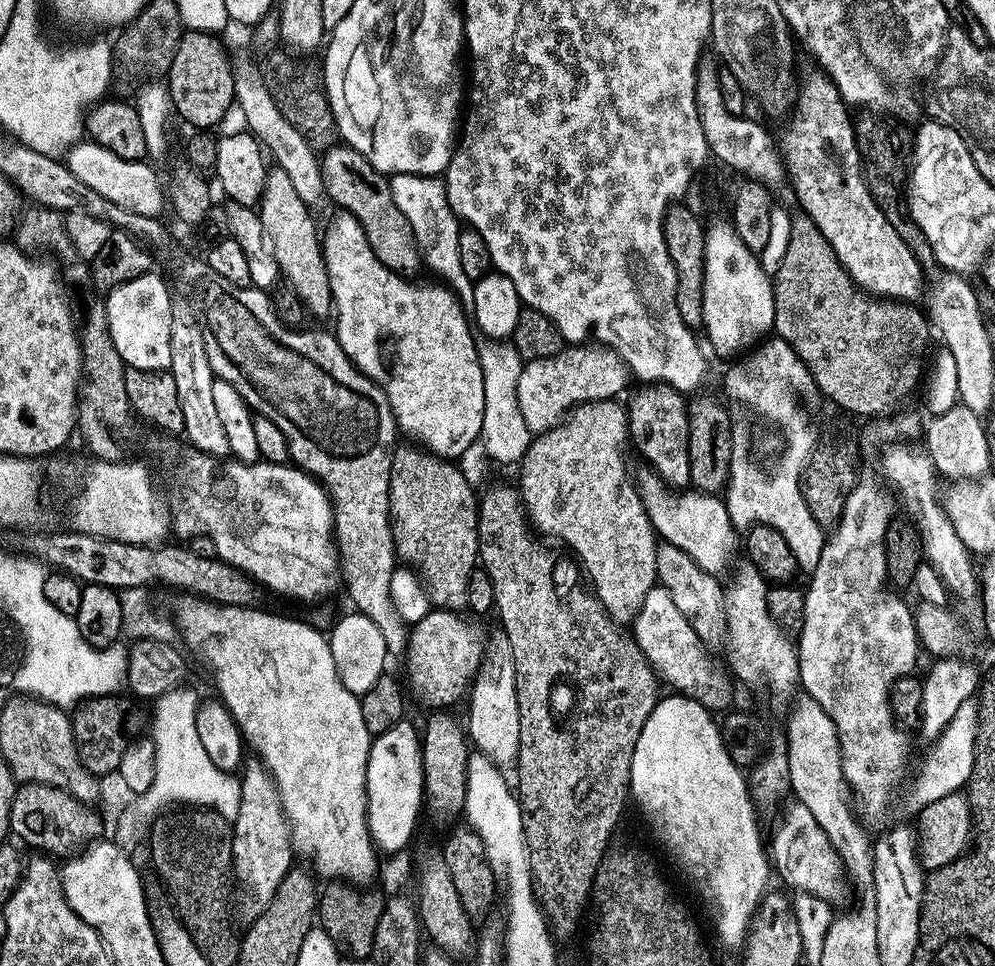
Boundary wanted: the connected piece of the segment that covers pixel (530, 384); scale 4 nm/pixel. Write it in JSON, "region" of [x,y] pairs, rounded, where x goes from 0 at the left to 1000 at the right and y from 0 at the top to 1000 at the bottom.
{"region":[[[590,355],[569,358],[553,371],[532,373],[526,378],[520,395],[521,422],[534,448],[551,447],[558,439],[564,438],[580,418],[622,411],[631,393],[631,380],[614,360]]]}

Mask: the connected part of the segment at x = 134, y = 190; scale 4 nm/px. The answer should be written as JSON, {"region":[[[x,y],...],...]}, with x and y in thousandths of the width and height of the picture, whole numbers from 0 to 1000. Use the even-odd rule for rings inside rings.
{"region":[[[79,147],[72,150],[66,158],[66,169],[74,180],[74,184],[78,184],[78,188],[82,188],[90,197],[103,201],[103,205],[107,205],[135,222],[158,225],[161,222],[161,214],[164,211],[166,214],[167,209],[163,195],[162,192],[160,195],[157,184],[153,180],[152,169],[124,166],[119,164],[119,159],[111,159],[111,155],[91,147]]]}

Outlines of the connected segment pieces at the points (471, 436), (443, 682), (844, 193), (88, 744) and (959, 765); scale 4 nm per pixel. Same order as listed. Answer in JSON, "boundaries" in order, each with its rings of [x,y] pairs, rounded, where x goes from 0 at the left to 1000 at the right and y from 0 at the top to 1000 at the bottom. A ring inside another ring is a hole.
{"boundaries":[[[[342,217],[337,220],[339,224],[330,232],[330,237],[324,240],[324,256],[326,258],[326,271],[330,287],[332,288],[332,300],[334,301],[334,317],[336,320],[336,328],[338,327],[338,340],[336,339],[336,347],[339,354],[344,358],[346,365],[358,376],[358,381],[364,387],[371,389],[383,404],[388,408],[388,412],[392,416],[392,424],[398,434],[398,442],[403,448],[406,447],[411,457],[417,458],[421,463],[430,465],[435,472],[445,472],[447,474],[462,474],[466,467],[478,460],[483,454],[482,446],[485,437],[485,420],[488,416],[488,405],[485,403],[484,379],[481,378],[480,352],[474,349],[475,341],[472,339],[472,331],[467,326],[458,308],[457,303],[447,296],[445,293],[438,294],[413,294],[409,285],[401,282],[393,282],[384,271],[380,271],[380,267],[376,263],[376,259],[372,259],[372,251],[368,251],[368,242],[364,238],[364,234],[356,222]]],[[[435,628],[433,631],[430,633],[428,636],[428,640],[424,640],[418,646],[413,647],[411,656],[410,656],[410,674],[406,676],[404,680],[404,686],[410,690],[410,708],[409,711],[412,713],[414,711],[414,716],[416,719],[419,720],[420,724],[423,725],[426,729],[431,729],[431,734],[434,735],[446,735],[449,734],[451,731],[450,729],[458,729],[461,727],[462,724],[464,726],[471,719],[471,715],[473,713],[475,704],[477,703],[478,699],[481,696],[482,687],[485,685],[486,681],[486,670],[488,664],[488,654],[481,650],[478,646],[473,646],[472,643],[469,642],[471,639],[469,637],[463,636],[461,633],[458,631],[451,631],[448,629],[440,629]]],[[[817,72],[809,83],[805,82],[803,84],[798,115],[794,120],[796,125],[785,135],[784,141],[782,137],[782,152],[784,154],[784,163],[788,166],[788,177],[791,185],[794,187],[794,190],[796,186],[796,193],[800,197],[800,205],[805,213],[808,214],[805,215],[807,223],[813,224],[818,230],[818,234],[822,234],[822,238],[826,238],[826,246],[830,246],[830,251],[834,251],[834,255],[838,259],[842,271],[850,278],[852,287],[854,287],[862,297],[881,308],[907,311],[910,313],[924,312],[924,306],[925,310],[927,306],[927,294],[925,298],[927,274],[921,270],[921,264],[915,259],[915,255],[911,255],[911,251],[907,251],[907,246],[903,246],[903,238],[898,238],[898,234],[894,234],[894,230],[890,230],[890,222],[886,222],[886,217],[882,217],[882,209],[878,209],[878,205],[870,193],[870,188],[868,187],[868,173],[864,171],[864,156],[862,155],[862,147],[860,146],[858,124],[857,121],[852,121],[852,116],[854,117],[853,111],[845,102],[842,93],[838,89],[838,85],[834,80],[829,79],[827,75]]],[[[120,719],[89,720],[71,734],[74,772],[82,793],[97,805],[106,805],[118,798],[129,770],[142,761],[141,754],[148,755],[151,737],[148,732],[136,733],[129,725],[120,725]]],[[[977,723],[967,728],[961,736],[961,741],[940,765],[911,826],[913,835],[927,839],[944,826],[949,826],[951,822],[966,819],[972,813],[977,803],[978,789],[981,784],[982,732],[982,726]]]]}

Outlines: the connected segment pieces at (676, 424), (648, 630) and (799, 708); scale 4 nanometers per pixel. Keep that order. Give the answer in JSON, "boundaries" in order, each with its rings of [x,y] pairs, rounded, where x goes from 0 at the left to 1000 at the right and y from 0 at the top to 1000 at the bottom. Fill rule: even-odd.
{"boundaries":[[[[647,400],[644,401],[644,406],[640,408],[639,411],[636,412],[635,415],[630,415],[629,425],[631,429],[631,441],[636,452],[639,451],[643,455],[647,455],[647,460],[651,465],[648,466],[647,472],[652,476],[654,488],[658,489],[660,493],[663,494],[664,497],[667,498],[668,501],[674,503],[679,507],[687,507],[692,504],[693,501],[693,470],[691,469],[691,446],[693,445],[693,437],[691,436],[691,420],[688,414],[688,411],[684,409],[684,407],[678,406],[676,402],[670,400]]],[[[664,607],[652,611],[643,624],[643,630],[633,647],[634,657],[639,668],[649,677],[653,689],[676,717],[701,725],[713,735],[731,734],[736,725],[736,714],[731,700],[716,684],[714,671],[703,663],[696,648],[681,631],[673,617],[673,612]]],[[[811,718],[807,719],[792,745],[790,759],[793,783],[792,810],[795,823],[805,828],[810,839],[814,839],[814,843],[818,843],[822,855],[836,873],[836,878],[844,885],[844,893],[851,910],[857,911],[860,915],[875,916],[878,870],[876,865],[872,866],[871,859],[864,854],[865,846],[858,840],[852,811],[847,803],[847,785],[844,780],[842,756],[834,739],[830,739],[830,735],[826,735],[826,731],[818,727],[818,723],[814,723]]]]}

